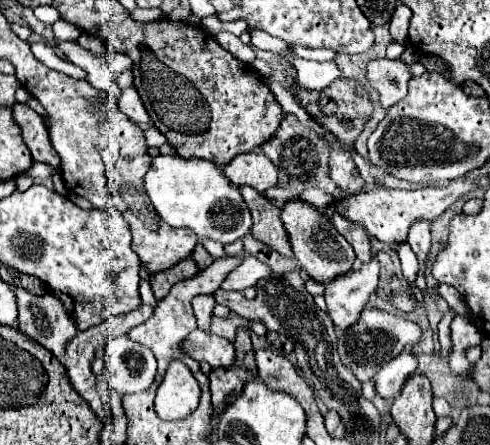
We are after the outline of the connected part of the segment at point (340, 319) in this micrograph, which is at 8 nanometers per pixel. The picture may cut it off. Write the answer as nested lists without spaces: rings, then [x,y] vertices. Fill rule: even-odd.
[[[372,256],[370,264],[364,264],[362,270],[352,270],[348,276],[328,284],[324,298],[328,314],[340,332],[346,332],[360,318],[370,294],[378,286],[378,268],[380,264]]]

